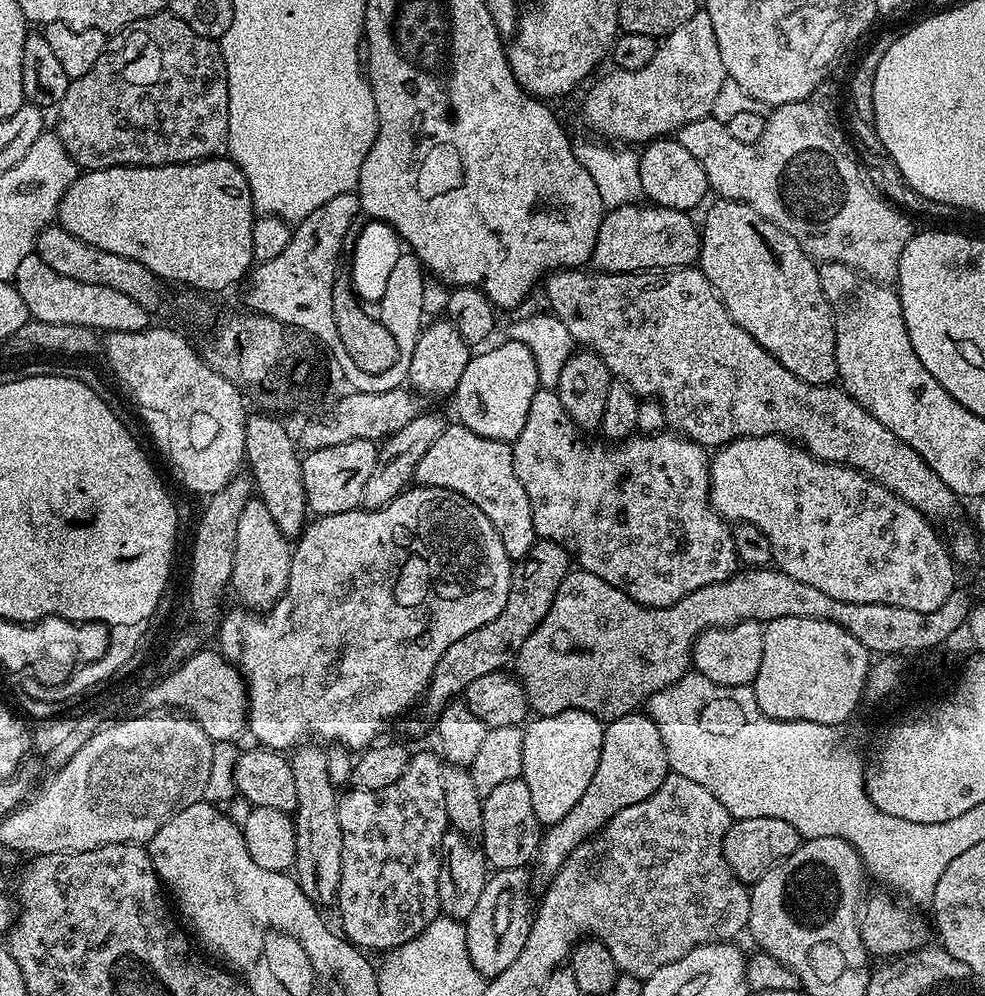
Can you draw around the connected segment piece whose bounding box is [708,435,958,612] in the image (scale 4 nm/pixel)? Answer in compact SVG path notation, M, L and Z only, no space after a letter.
M742 436L723 445L711 457L708 466L708 498L713 508L729 522L745 520L758 526L766 538L770 538L772 558L775 567L780 571L790 574L798 582L806 582L806 586L814 586L817 590L823 590L830 594L830 598L842 598L842 602L874 602L875 604L889 604L890 606L906 606L906 610L938 610L950 594L957 591L956 572L954 561L949 549L936 537L936 532L931 528L929 517L919 512L914 506L907 504L901 496L895 496L890 490L886 490L869 476L856 469L842 464L828 464L825 460L817 460L815 456L804 451L793 441L782 436Z

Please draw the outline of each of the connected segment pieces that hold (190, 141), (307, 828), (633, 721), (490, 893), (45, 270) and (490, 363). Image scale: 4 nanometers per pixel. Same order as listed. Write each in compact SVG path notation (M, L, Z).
M171 11L155 12L153 16L147 16L127 24L118 32L113 32L107 37L103 54L82 74L82 78L71 81L58 105L56 125L54 131L62 142L66 154L76 163L77 169L91 170L93 168L153 168L163 164L195 164L198 160L211 160L220 158L228 150L228 75L224 59L220 53L220 45L217 41L208 40L198 35L182 18L172 15Z
M305 742L291 753L292 769L294 770L294 787L298 789L298 802L294 813L296 825L296 862L294 875L302 886L306 898L310 898L317 906L325 906L337 899L342 874L342 826L338 826L338 791L332 785L332 772L328 769L328 756L316 742Z
M637 710L617 720L607 721L602 738L602 754L598 758L598 770L594 770L594 778L590 778L590 786L586 786L586 794L578 798L574 810L562 818L562 822L551 825L543 833L538 853L538 865L548 878L566 862L566 858L584 840L614 818L618 810L626 810L626 806L634 806L654 794L658 786L670 774L666 746L662 742L662 734L652 717Z
M527 867L493 871L474 906L474 914L463 921L470 962L474 962L474 970L486 978L502 974L502 970L522 954L522 946L526 946L534 919L534 896L532 900L532 880L528 871Z
M35 255L24 260L18 287L28 307L28 315L34 320L86 326L102 334L142 332L150 324L150 313L138 306L134 298L126 298L126 294L110 290L110 286L89 286L86 282L74 282L74 278L62 278L62 274L54 274L54 270Z
M505 339L503 343L497 348L485 347L480 350L485 352L477 351L472 359L466 362L466 370L462 370L462 378L458 378L454 401L456 400L456 416L460 419L457 421L463 427L487 440L511 442L518 438L518 434L522 434L522 426L526 426L526 414L530 414L530 402L534 402L534 394L541 386L538 366L528 345L521 340L509 339Z

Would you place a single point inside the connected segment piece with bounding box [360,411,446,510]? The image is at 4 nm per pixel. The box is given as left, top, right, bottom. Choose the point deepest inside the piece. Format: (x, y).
(397, 458)

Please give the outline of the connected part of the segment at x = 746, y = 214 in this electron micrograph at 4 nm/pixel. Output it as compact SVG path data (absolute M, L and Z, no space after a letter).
M737 200L715 201L707 205L708 213L700 228L700 258L698 267L706 274L720 299L724 301L730 318L742 330L746 330L790 374L802 378L808 384L831 385L837 379L836 327L832 307L822 290L817 261L798 246L798 242L786 230L774 226L758 210Z

